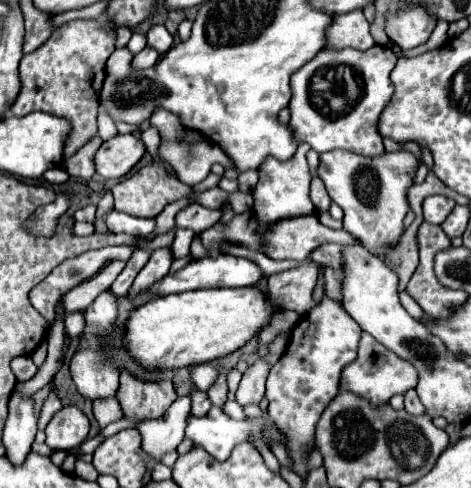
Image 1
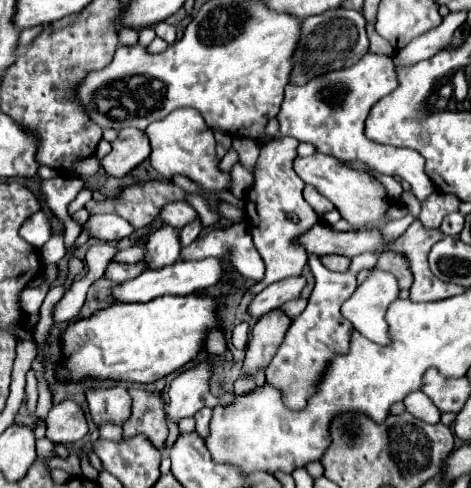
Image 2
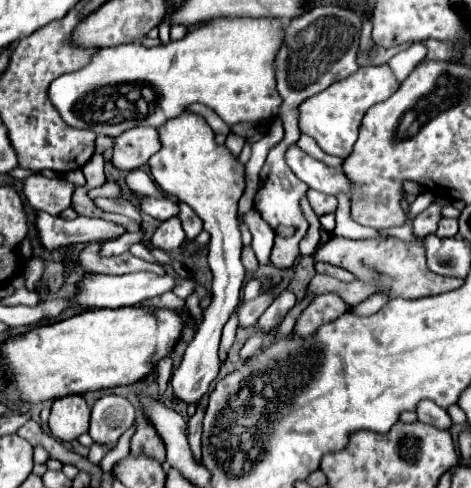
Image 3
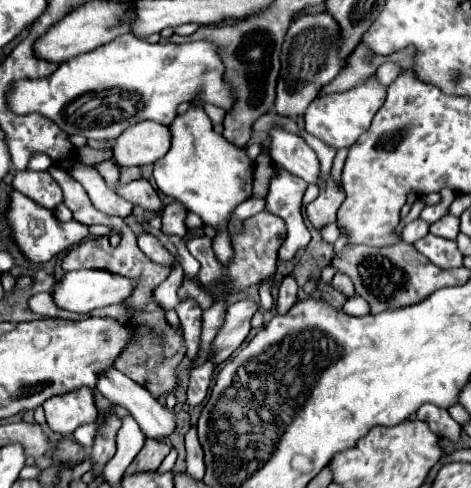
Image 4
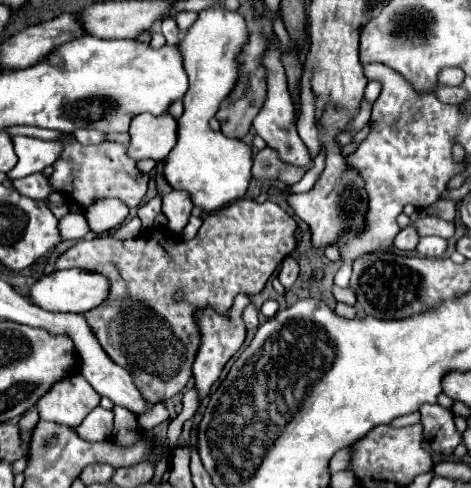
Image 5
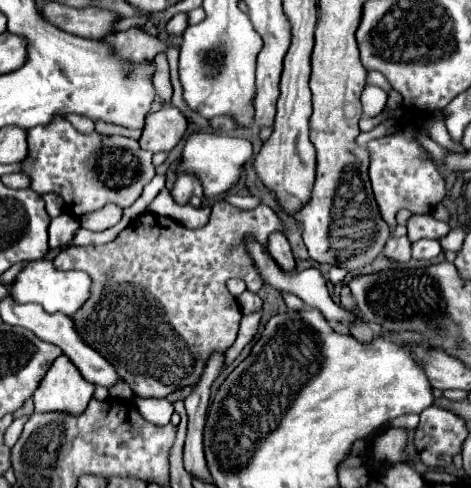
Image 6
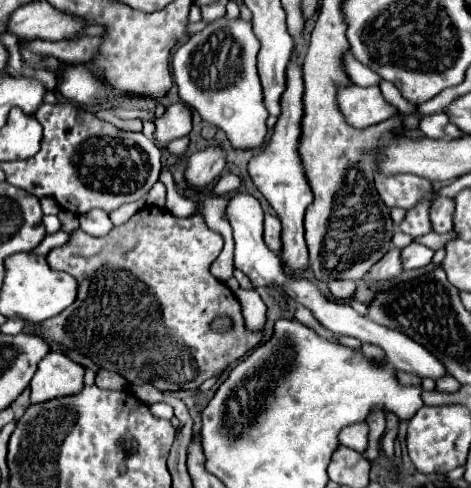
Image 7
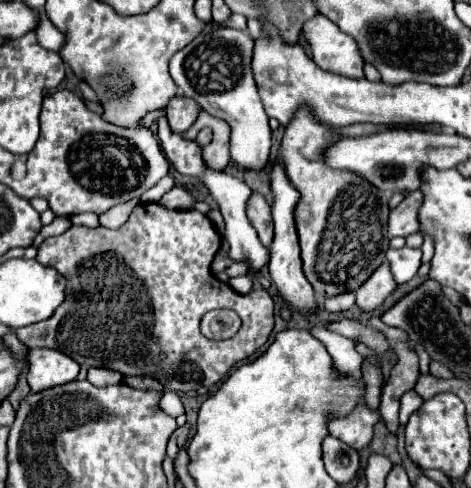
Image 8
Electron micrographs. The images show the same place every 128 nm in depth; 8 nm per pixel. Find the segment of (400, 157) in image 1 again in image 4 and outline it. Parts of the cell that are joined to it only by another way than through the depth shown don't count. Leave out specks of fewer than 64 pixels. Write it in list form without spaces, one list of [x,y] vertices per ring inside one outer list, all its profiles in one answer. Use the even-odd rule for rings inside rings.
[[[274,124],[268,130],[268,136],[270,136],[270,156],[280,168],[288,170],[294,176],[304,178],[308,184],[318,182],[320,164],[316,152],[298,134],[292,134],[282,126]]]

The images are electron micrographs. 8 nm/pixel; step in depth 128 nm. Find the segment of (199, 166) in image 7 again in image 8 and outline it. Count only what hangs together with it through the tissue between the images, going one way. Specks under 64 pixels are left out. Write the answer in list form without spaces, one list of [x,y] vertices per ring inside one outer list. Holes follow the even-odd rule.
[[[200,112],[198,120],[192,124],[192,128],[184,136],[194,140],[196,134],[204,126],[212,128],[214,138],[206,148],[202,148],[202,156],[204,156],[204,160],[210,168],[220,168],[222,170],[230,162],[230,128],[228,128],[228,122],[224,122],[220,118],[214,118],[214,116],[208,116],[206,112]]]

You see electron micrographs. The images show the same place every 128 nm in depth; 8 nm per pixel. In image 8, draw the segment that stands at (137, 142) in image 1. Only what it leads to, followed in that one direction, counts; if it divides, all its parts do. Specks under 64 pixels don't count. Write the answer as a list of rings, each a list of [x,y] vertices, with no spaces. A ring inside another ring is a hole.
[[[174,96],[168,106],[166,106],[166,116],[170,122],[170,128],[174,132],[186,132],[194,120],[198,118],[198,114],[202,112],[202,108],[198,104],[194,104],[194,100],[190,100],[188,96]]]

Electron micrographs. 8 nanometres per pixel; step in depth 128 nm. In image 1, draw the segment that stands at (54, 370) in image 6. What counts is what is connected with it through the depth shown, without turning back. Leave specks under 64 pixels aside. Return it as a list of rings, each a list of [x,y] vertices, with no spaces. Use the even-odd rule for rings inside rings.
[[[64,406],[46,426],[46,444],[54,450],[78,448],[90,430],[88,418],[76,406]]]

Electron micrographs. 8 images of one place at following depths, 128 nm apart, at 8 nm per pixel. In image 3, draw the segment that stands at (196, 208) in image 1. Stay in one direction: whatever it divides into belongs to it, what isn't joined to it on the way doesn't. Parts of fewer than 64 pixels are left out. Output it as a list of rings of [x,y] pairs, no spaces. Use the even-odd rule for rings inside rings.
[[[134,194],[134,198],[138,200],[138,208],[156,220],[168,220],[178,214],[178,204],[168,198],[158,200],[152,196],[142,196],[142,194]]]

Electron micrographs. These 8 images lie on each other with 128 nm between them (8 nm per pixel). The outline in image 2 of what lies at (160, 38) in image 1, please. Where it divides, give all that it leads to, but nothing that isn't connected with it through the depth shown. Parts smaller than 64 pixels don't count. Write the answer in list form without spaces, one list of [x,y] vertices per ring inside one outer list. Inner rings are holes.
[[[160,22],[160,24],[156,24],[156,26],[154,26],[154,30],[156,30],[156,36],[164,38],[168,44],[172,44],[172,42],[176,40],[176,28],[174,28],[172,24]]]

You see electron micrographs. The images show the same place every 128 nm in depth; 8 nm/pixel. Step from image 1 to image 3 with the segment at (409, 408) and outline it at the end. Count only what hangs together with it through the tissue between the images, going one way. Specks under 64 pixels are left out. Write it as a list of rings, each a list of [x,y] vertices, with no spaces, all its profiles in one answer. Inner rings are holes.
[[[424,400],[418,404],[416,408],[416,414],[418,414],[418,420],[424,422],[424,424],[430,424],[430,426],[436,426],[436,428],[444,428],[448,430],[452,426],[452,420],[448,416],[448,412],[444,408],[440,408],[438,404],[430,402],[430,400]]]

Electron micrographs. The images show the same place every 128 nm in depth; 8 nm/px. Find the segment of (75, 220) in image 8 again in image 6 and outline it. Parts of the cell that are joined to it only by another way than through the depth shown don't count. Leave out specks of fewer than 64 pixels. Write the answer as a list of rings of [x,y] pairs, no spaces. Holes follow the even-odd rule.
[[[106,204],[100,210],[80,216],[80,226],[92,232],[100,232],[100,230],[108,230],[110,226],[118,224],[120,218],[122,218],[122,208],[118,208],[116,204]]]

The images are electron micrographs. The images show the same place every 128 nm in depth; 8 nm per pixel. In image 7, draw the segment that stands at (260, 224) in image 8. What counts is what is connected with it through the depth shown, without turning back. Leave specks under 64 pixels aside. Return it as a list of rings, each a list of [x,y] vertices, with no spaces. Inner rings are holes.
[[[272,214],[264,216],[264,242],[276,254],[282,248],[282,242],[280,242],[280,220],[276,216],[272,216]]]

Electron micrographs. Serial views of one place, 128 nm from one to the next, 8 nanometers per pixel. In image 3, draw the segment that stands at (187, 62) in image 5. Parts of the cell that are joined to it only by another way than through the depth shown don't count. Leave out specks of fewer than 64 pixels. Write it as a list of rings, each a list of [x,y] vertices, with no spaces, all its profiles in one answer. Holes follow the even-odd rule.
[[[182,112],[180,116],[168,120],[158,128],[162,150],[150,158],[150,170],[156,184],[170,196],[180,202],[186,202],[198,218],[204,222],[204,230],[210,234],[208,244],[208,266],[214,274],[212,284],[212,300],[202,310],[202,322],[194,340],[188,344],[180,366],[172,374],[172,390],[174,396],[188,402],[198,404],[198,400],[208,392],[210,382],[216,378],[220,360],[218,360],[218,344],[222,336],[222,328],[240,304],[240,288],[244,282],[244,266],[240,262],[240,230],[236,220],[238,200],[246,188],[246,166],[238,156],[232,156],[226,146],[216,144],[212,128],[198,114]]]

